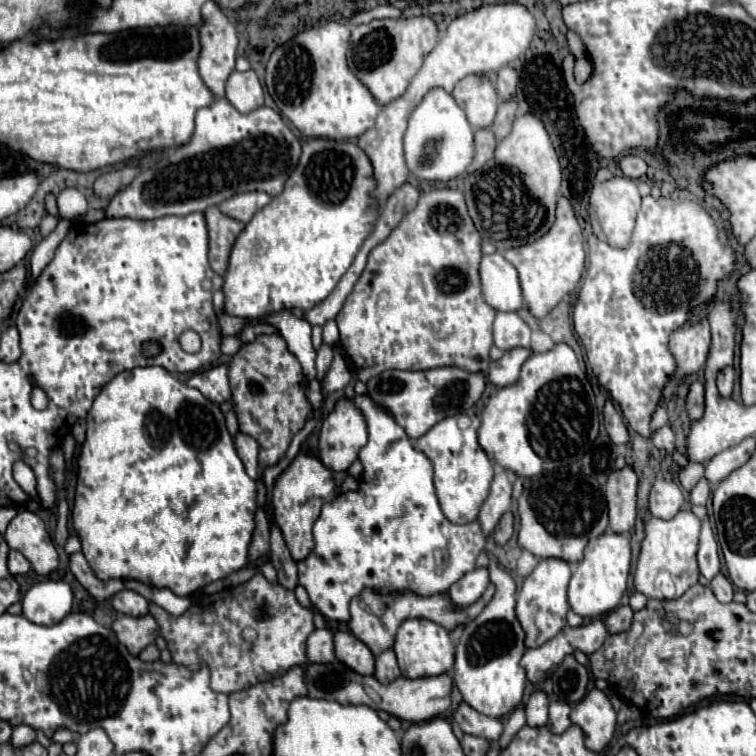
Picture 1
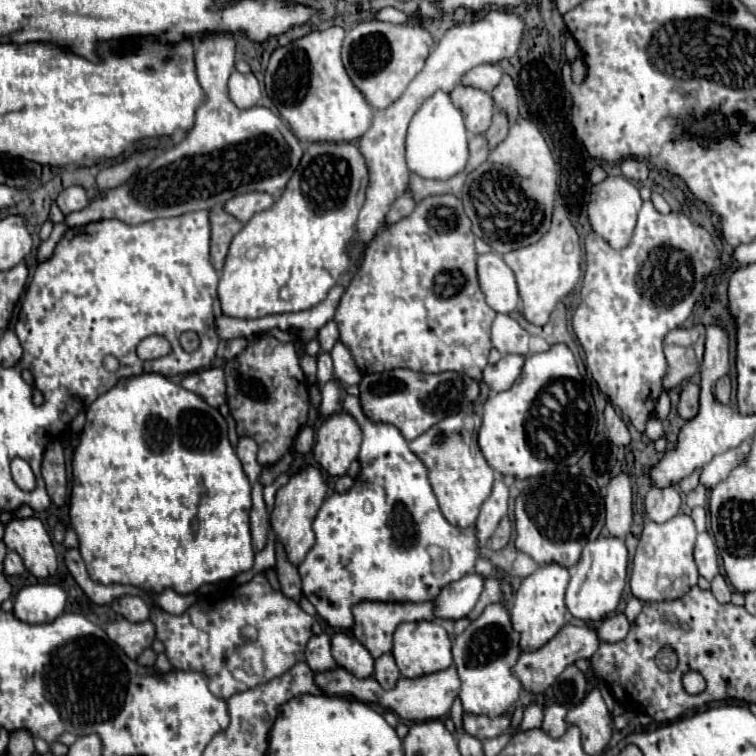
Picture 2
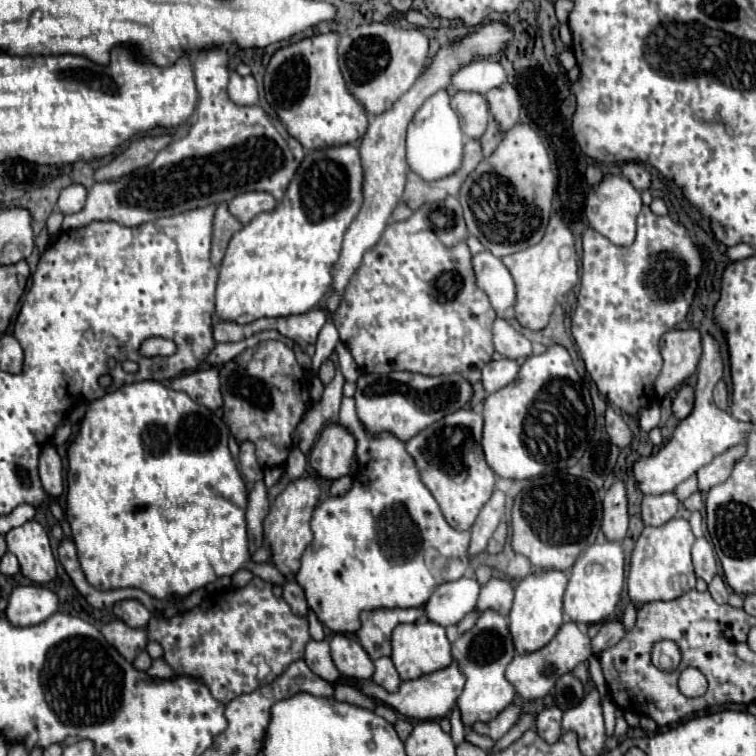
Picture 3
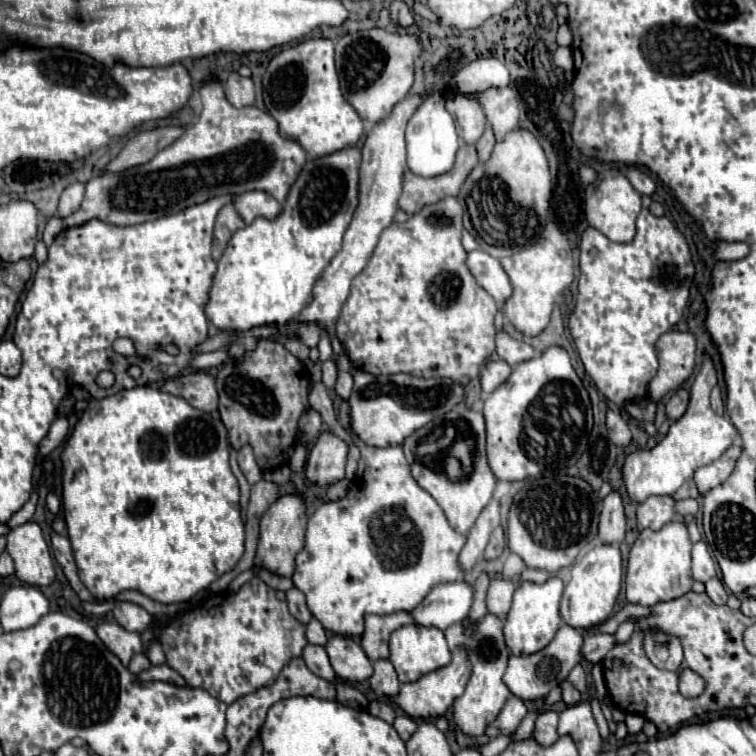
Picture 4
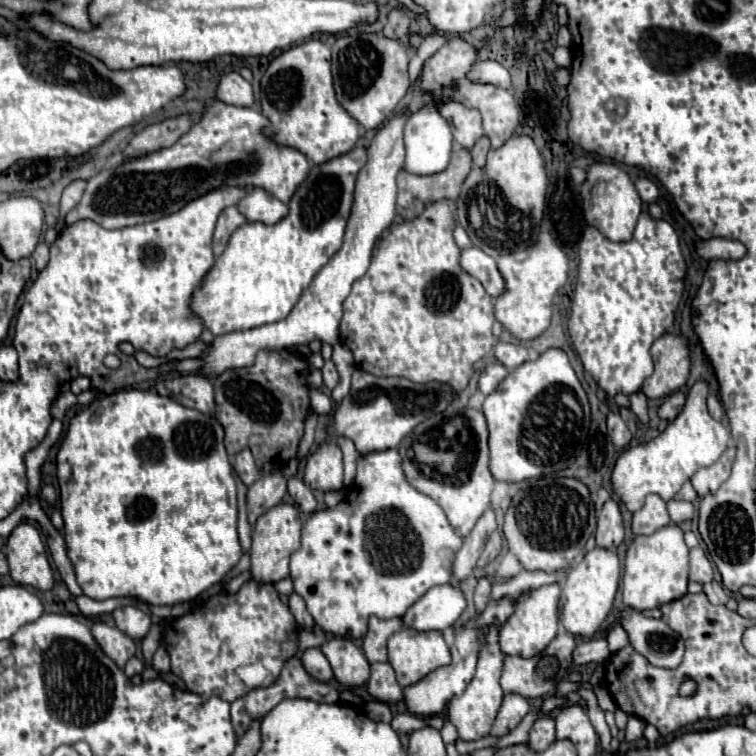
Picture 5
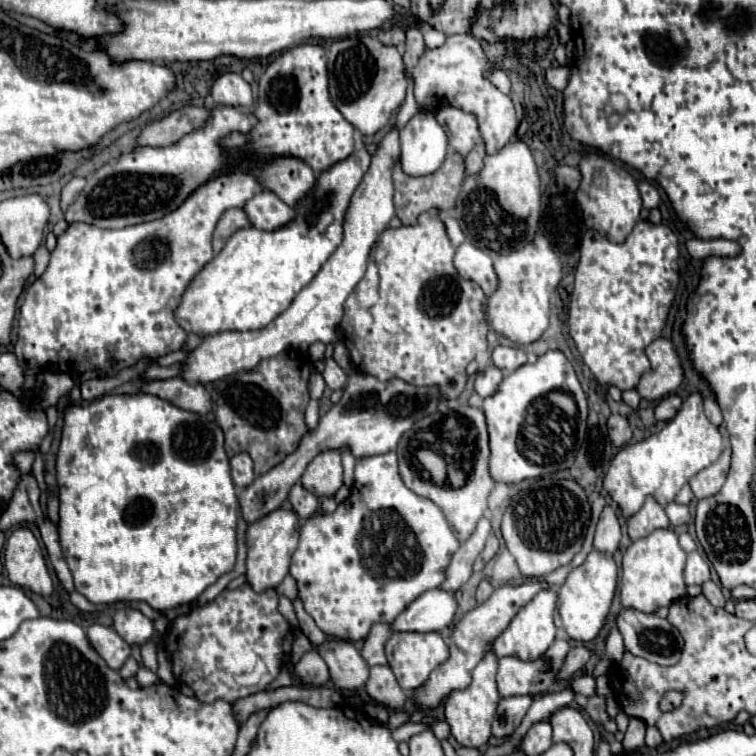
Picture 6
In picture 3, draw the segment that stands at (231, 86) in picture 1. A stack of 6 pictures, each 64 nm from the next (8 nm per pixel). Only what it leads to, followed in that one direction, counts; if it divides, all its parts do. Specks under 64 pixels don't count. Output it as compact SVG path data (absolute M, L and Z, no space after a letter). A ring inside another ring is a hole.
M238 72L230 74L228 82L228 96L238 106L252 106L258 102L256 80L252 76L240 76Z

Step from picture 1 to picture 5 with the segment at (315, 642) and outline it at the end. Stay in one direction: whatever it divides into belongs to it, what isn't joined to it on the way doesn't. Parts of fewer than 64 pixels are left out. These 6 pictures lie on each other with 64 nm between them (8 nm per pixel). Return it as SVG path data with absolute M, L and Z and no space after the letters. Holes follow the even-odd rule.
M310 648L302 654L302 666L304 670L318 682L330 682L332 680L332 670L320 648Z

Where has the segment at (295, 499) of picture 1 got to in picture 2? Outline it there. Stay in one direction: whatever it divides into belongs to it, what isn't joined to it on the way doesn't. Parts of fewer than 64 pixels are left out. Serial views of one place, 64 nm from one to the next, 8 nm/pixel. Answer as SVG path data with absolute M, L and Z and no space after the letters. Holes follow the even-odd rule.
M306 466L296 476L290 478L286 486L282 486L276 492L276 504L270 514L270 526L276 534L276 542L280 542L286 550L286 556L294 566L300 566L306 552L314 544L314 532L312 532L312 520L326 496L326 480L318 468Z

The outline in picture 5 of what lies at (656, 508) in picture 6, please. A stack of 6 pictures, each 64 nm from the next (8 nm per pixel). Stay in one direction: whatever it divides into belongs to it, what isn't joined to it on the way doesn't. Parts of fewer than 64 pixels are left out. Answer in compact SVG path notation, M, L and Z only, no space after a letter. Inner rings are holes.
M650 494L646 498L646 504L634 514L632 518L632 534L652 534L658 528L664 528L670 524L670 516L666 510L666 502L660 500L660 496Z

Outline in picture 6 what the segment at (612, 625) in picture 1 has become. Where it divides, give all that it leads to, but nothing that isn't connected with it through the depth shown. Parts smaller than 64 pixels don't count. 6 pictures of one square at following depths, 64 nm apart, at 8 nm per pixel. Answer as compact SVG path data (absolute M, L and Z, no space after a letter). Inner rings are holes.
M572 646L564 664L562 664L562 668L560 668L560 672L558 672L558 678L570 680L586 664L588 658L590 658L590 652L584 646Z

